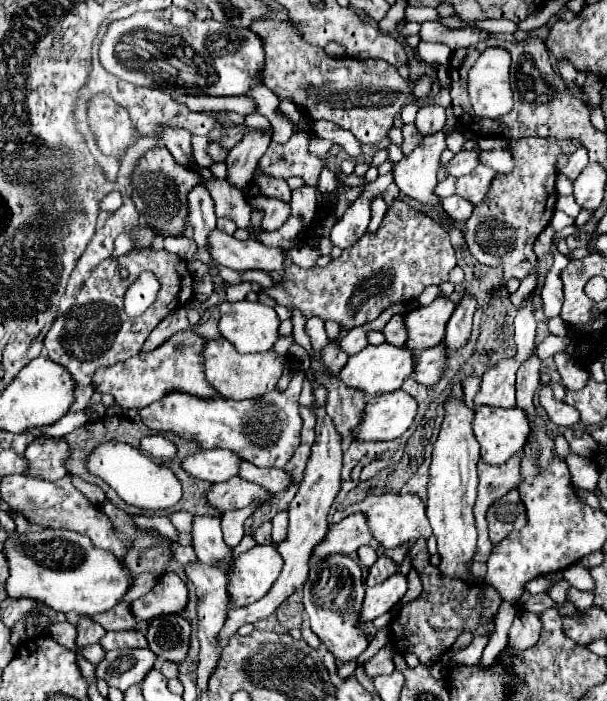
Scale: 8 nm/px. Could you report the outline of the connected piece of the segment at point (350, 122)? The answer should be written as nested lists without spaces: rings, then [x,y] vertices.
[[[280,14],[280,18],[258,20],[250,30],[264,40],[264,86],[268,86],[280,100],[286,98],[294,104],[302,104],[310,116],[332,120],[340,128],[350,130],[360,144],[376,144],[388,136],[396,118],[390,114],[396,114],[408,96],[424,98],[432,86],[430,76],[412,82],[402,78],[396,66],[384,60],[356,60],[350,56],[330,58],[322,48],[308,44],[284,14]]]

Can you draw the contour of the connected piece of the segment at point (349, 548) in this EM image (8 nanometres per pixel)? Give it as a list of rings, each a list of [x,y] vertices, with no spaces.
[[[354,512],[354,514],[346,516],[342,522],[330,526],[324,542],[314,550],[314,554],[318,558],[324,558],[334,552],[352,554],[360,546],[378,548],[380,544],[376,544],[376,538],[372,536],[372,532],[368,532],[368,522],[364,520],[364,514]]]

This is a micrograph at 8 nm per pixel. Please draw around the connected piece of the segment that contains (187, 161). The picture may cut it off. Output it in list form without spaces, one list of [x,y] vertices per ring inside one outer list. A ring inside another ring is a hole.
[[[160,128],[158,132],[164,134],[164,146],[170,150],[174,160],[186,168],[192,168],[194,154],[192,154],[192,134],[180,128]]]

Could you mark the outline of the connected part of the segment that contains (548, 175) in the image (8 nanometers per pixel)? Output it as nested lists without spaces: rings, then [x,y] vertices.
[[[522,138],[512,142],[512,156],[516,160],[512,174],[500,174],[490,186],[486,200],[474,206],[472,216],[466,222],[464,238],[472,256],[486,264],[504,270],[504,278],[522,280],[534,266],[534,242],[538,234],[550,224],[554,214],[556,192],[556,158],[560,156],[560,146],[552,138]]]

